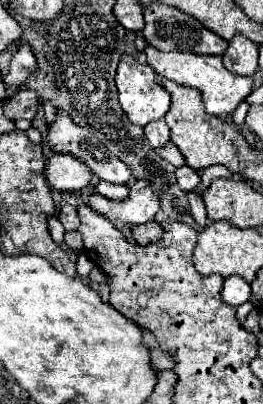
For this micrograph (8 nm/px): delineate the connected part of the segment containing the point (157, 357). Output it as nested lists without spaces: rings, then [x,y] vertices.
[[[143,330],[143,342],[149,346],[149,352],[151,352],[151,364],[153,364],[151,368],[155,368],[155,370],[163,370],[163,368],[173,370],[173,358],[167,356],[165,352],[161,352],[159,344],[155,342],[155,338],[151,336],[149,330]]]

